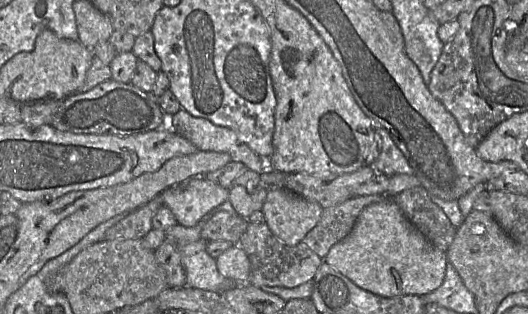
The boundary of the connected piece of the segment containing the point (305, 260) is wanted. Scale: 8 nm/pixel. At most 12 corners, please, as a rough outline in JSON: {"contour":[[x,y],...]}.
{"contour":[[248,222],[239,245],[247,284],[293,288],[323,261],[303,242],[281,242]]}

